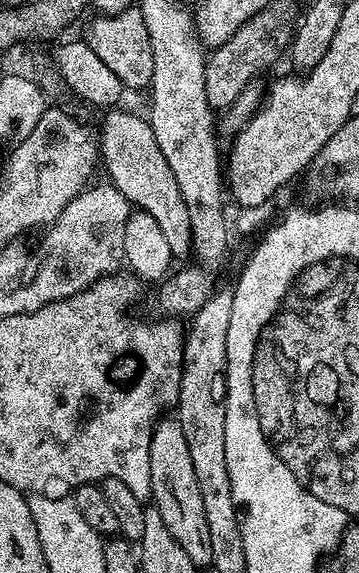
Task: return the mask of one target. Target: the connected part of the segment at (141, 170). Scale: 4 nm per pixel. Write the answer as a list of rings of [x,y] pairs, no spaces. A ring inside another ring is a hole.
[[[107,111],[103,117],[103,126],[100,127],[99,133],[97,129],[97,153],[101,158],[101,169],[107,172],[106,180],[114,185],[117,191],[121,191],[121,195],[125,195],[125,199],[131,202],[136,210],[153,215],[153,219],[157,219],[157,227],[161,227],[161,235],[165,235],[166,241],[169,242],[169,251],[172,258],[192,256],[191,248],[191,228],[189,227],[189,211],[185,208],[185,199],[181,199],[181,189],[177,187],[177,179],[173,179],[173,171],[169,171],[169,163],[165,163],[165,155],[161,155],[161,147],[157,147],[157,139],[153,139],[153,127],[150,120],[146,116],[138,117],[135,113],[115,113],[119,111]]]

